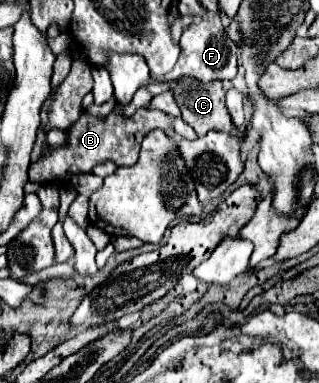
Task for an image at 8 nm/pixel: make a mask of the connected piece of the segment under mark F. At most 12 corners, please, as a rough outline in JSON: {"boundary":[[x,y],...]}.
{"boundary":[[221,16],[203,18],[181,34],[175,68],[155,81],[193,76],[233,80],[237,44]]}

